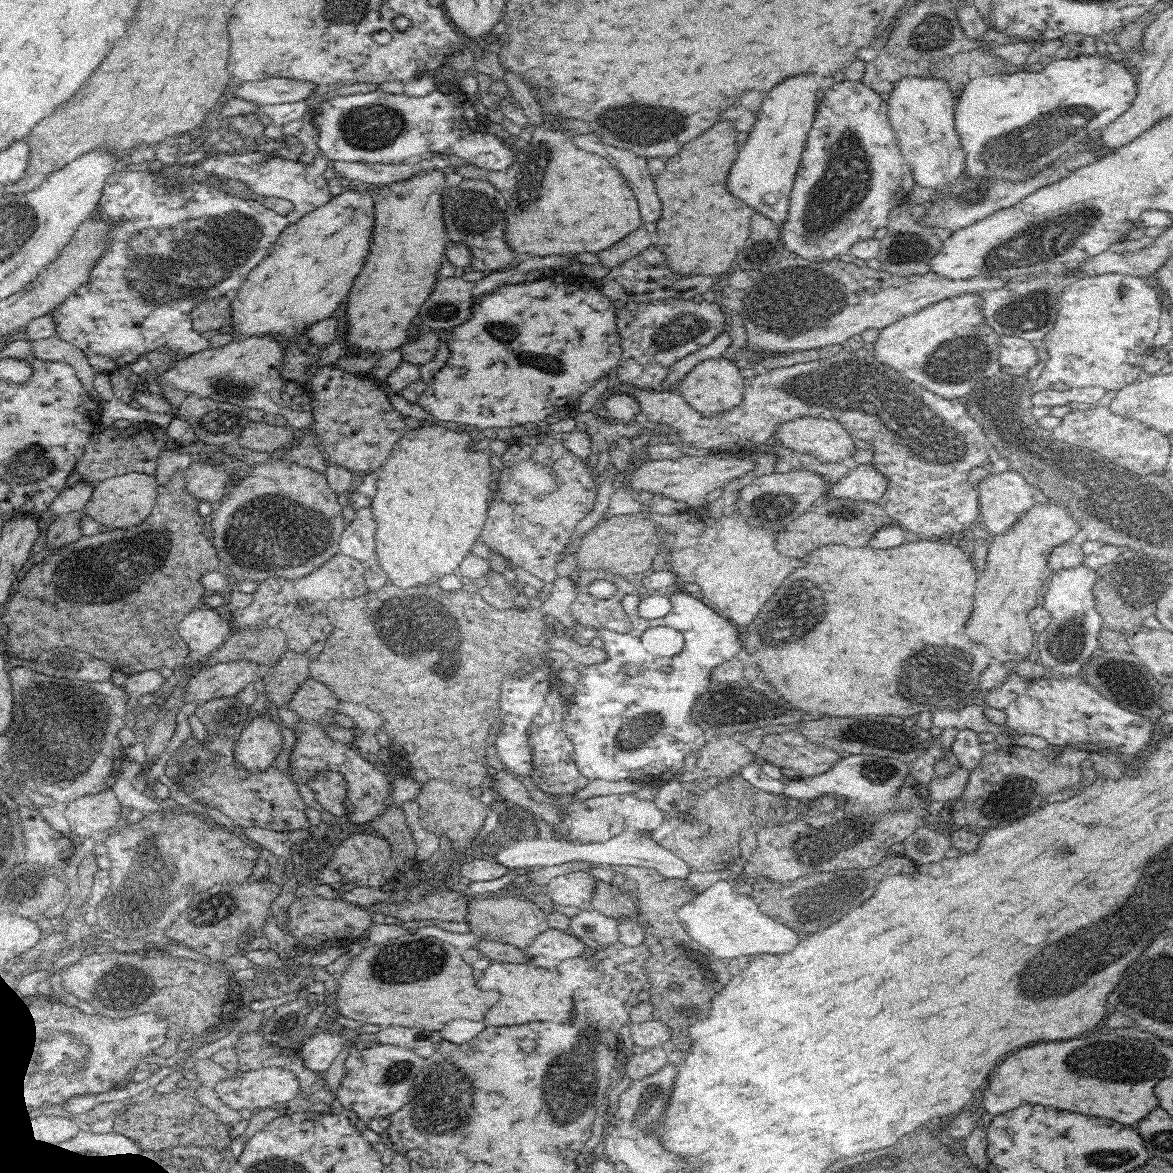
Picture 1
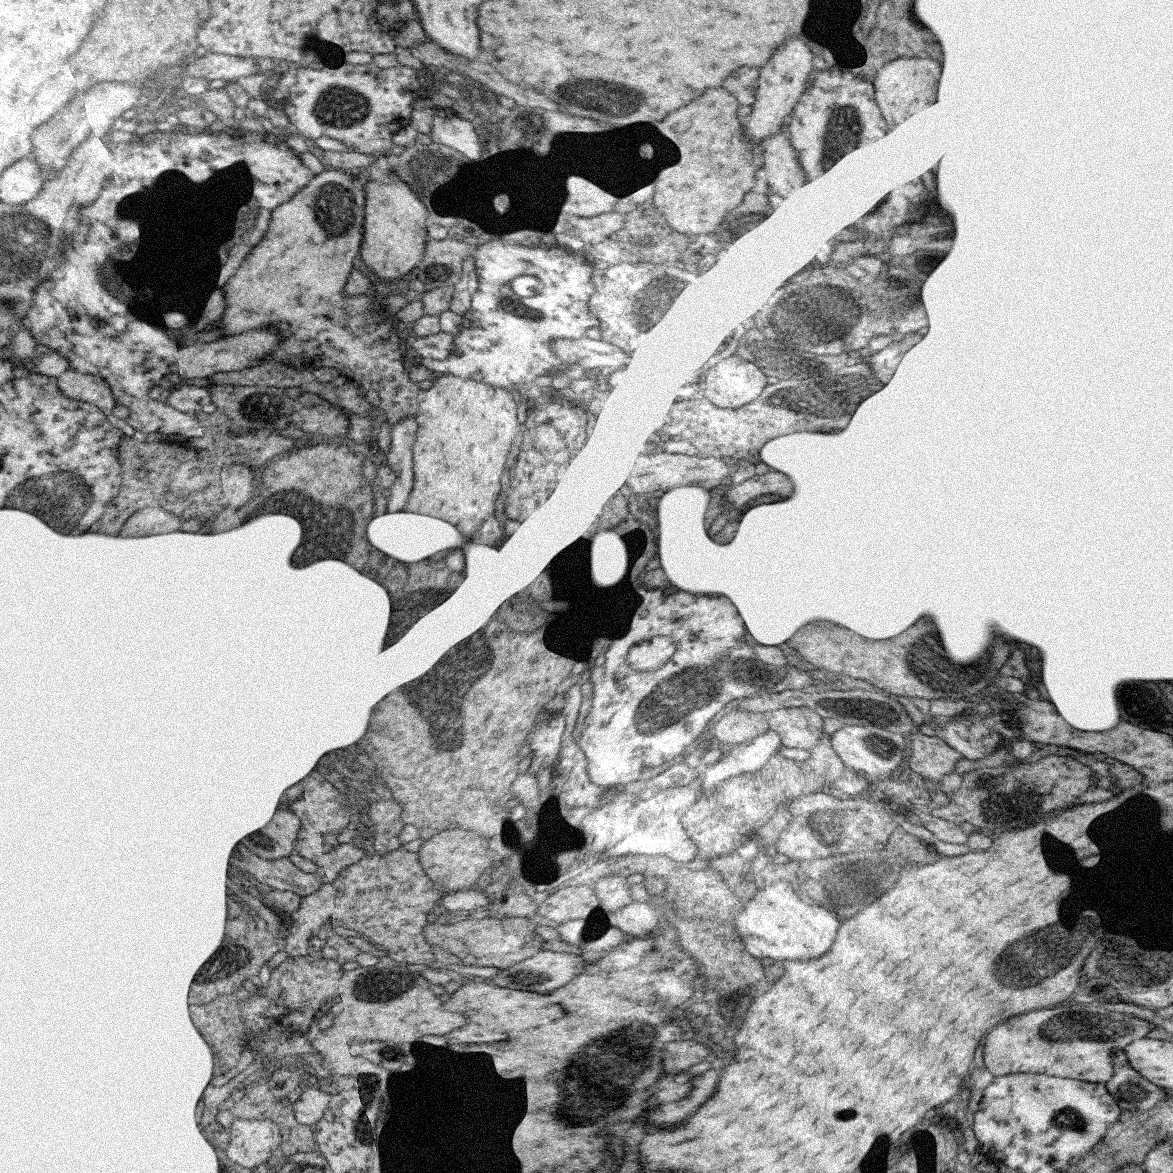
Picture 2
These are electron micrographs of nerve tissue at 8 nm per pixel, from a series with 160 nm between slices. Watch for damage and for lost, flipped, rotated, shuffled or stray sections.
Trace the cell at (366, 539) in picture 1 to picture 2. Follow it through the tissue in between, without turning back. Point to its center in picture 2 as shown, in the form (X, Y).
(400, 455)

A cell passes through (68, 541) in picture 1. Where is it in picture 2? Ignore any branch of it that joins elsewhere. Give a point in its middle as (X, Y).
(191, 483)

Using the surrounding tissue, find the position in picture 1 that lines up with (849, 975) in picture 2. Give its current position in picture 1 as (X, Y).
(817, 983)

